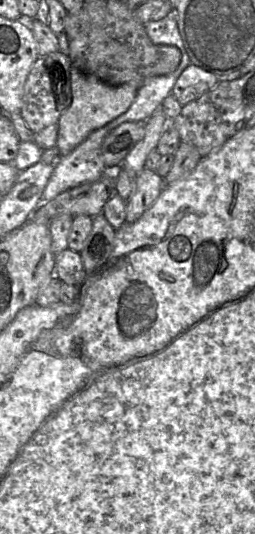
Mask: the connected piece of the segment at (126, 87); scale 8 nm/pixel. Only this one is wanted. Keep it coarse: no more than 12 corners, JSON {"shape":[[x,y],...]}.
{"shape":[[70,69],[72,103],[56,148],[72,152],[124,114],[138,86]]}

